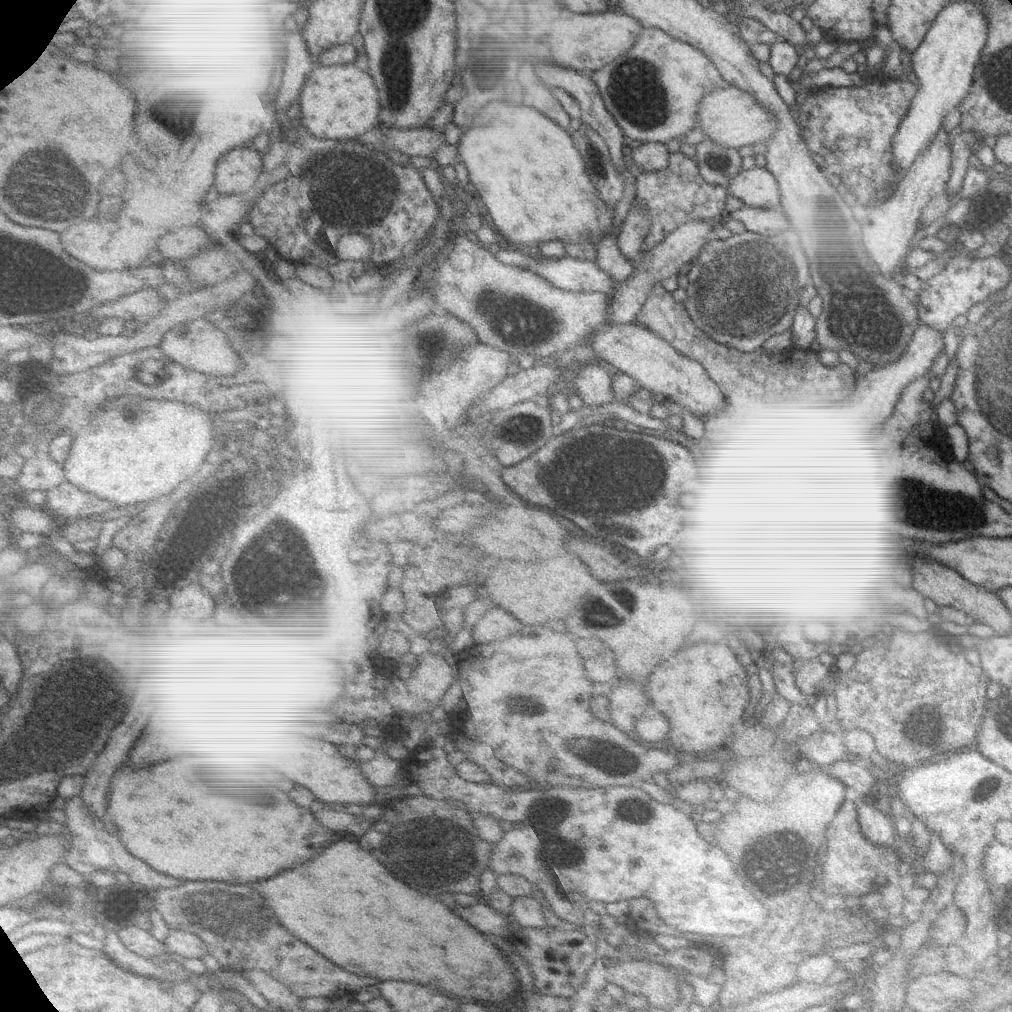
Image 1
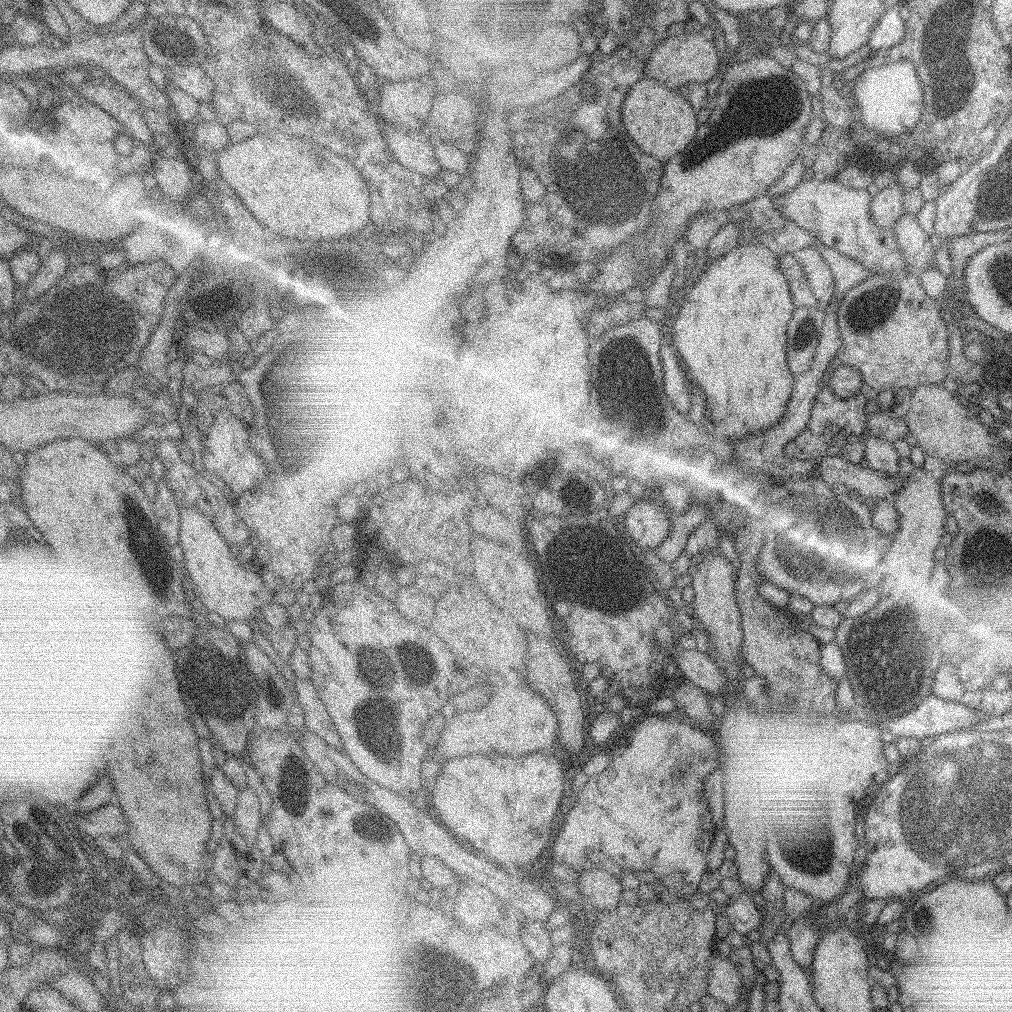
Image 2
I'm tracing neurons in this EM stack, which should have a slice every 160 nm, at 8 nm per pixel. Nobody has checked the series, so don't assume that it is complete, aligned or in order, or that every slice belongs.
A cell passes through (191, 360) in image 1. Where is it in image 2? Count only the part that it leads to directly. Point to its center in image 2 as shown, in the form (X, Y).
(414, 151)

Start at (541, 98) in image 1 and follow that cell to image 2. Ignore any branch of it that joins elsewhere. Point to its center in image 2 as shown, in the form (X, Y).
(801, 288)

